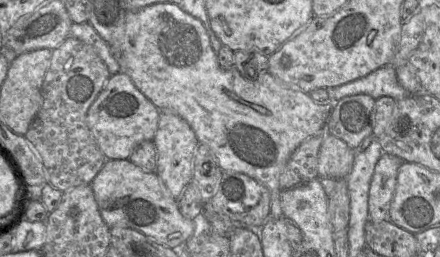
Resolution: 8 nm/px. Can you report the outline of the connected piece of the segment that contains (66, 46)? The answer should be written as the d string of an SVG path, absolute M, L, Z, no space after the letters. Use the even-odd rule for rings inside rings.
M68 36L52 50L50 65L41 88L42 106L24 136L45 167L47 183L62 192L77 186L89 185L107 161L91 134L86 116L89 107L110 77L108 67L95 50L76 38Z

